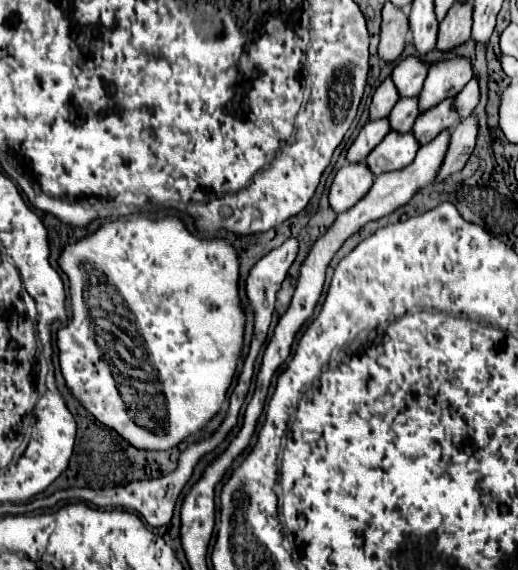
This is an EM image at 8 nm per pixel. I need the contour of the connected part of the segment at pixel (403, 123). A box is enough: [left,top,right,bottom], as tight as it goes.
[388,98,418,132]

